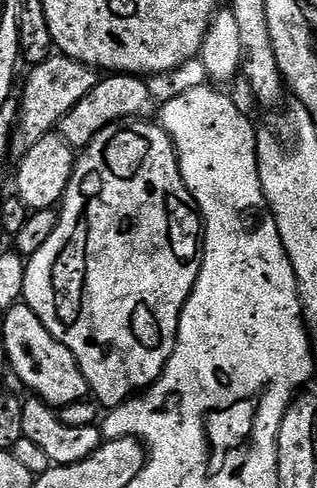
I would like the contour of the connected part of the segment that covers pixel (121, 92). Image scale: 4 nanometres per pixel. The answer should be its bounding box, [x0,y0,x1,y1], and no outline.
[59,74,155,150]

